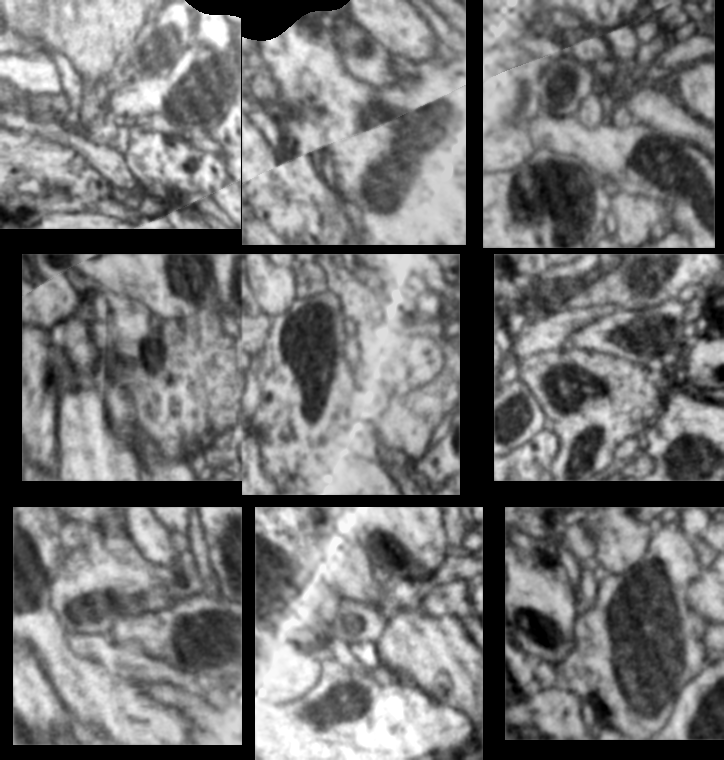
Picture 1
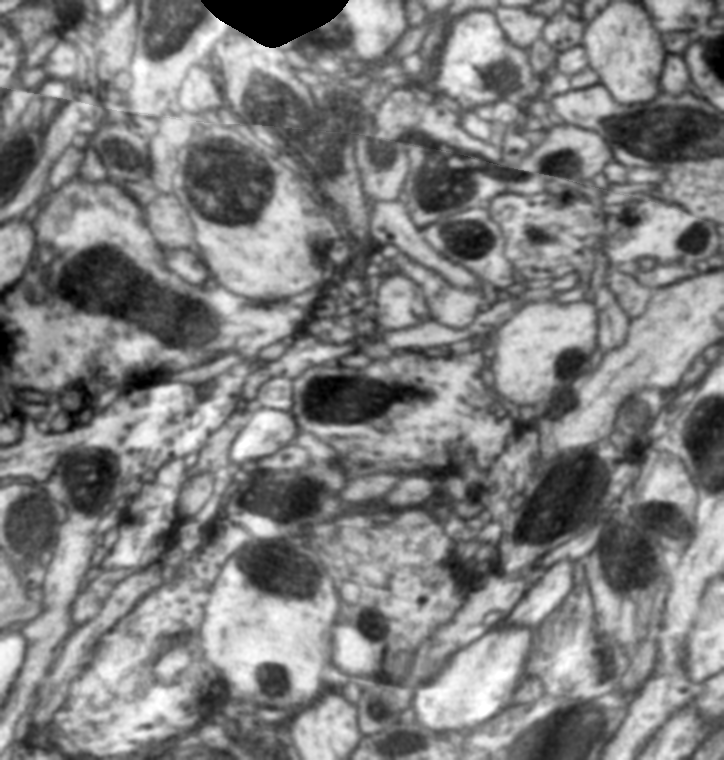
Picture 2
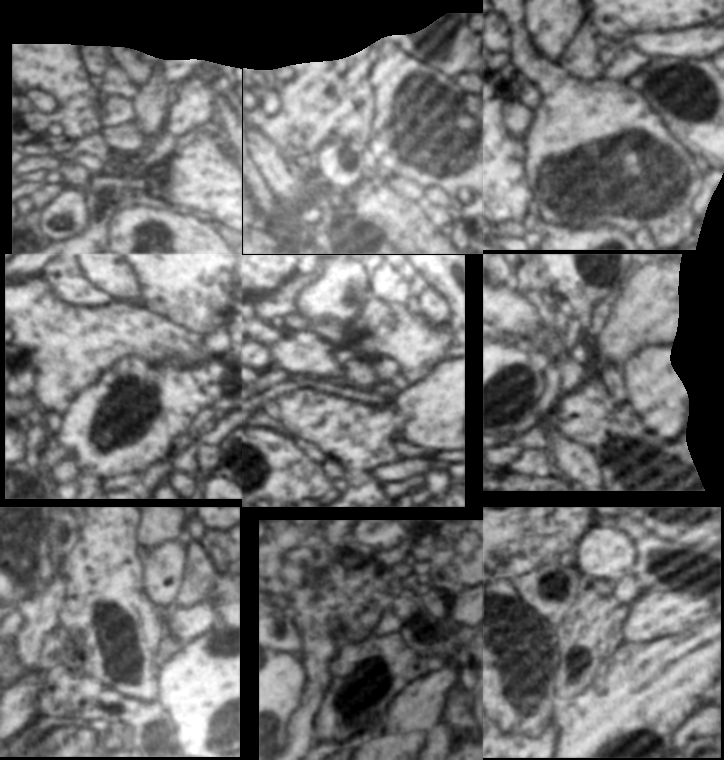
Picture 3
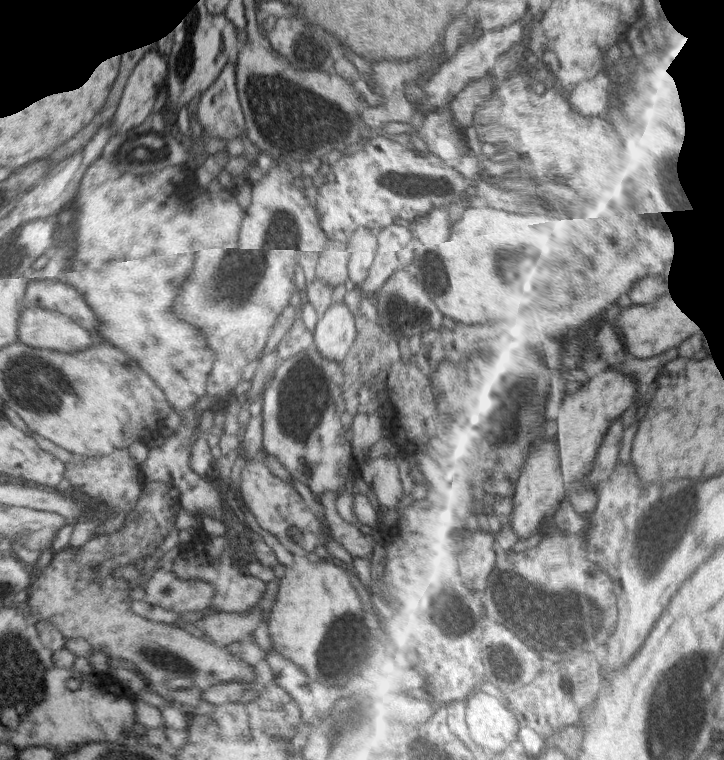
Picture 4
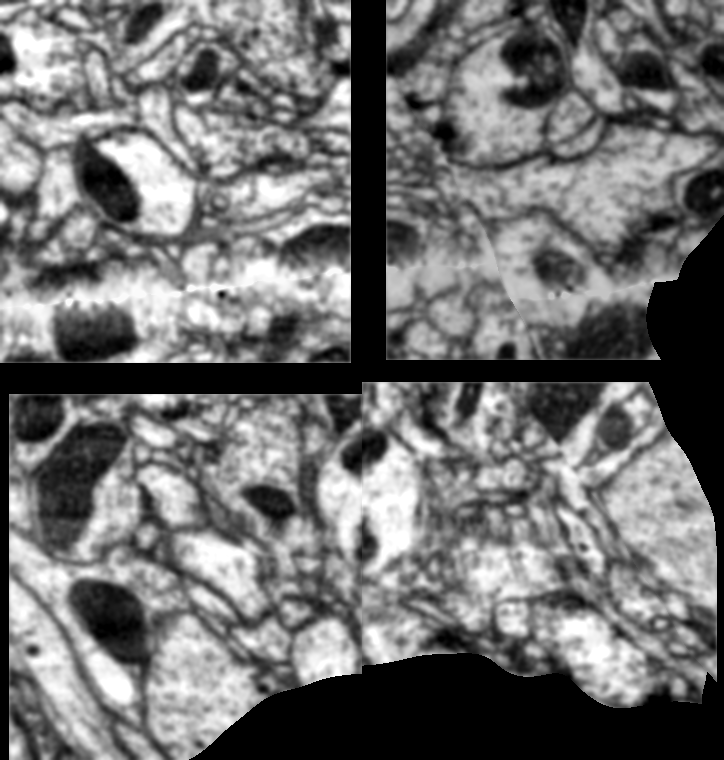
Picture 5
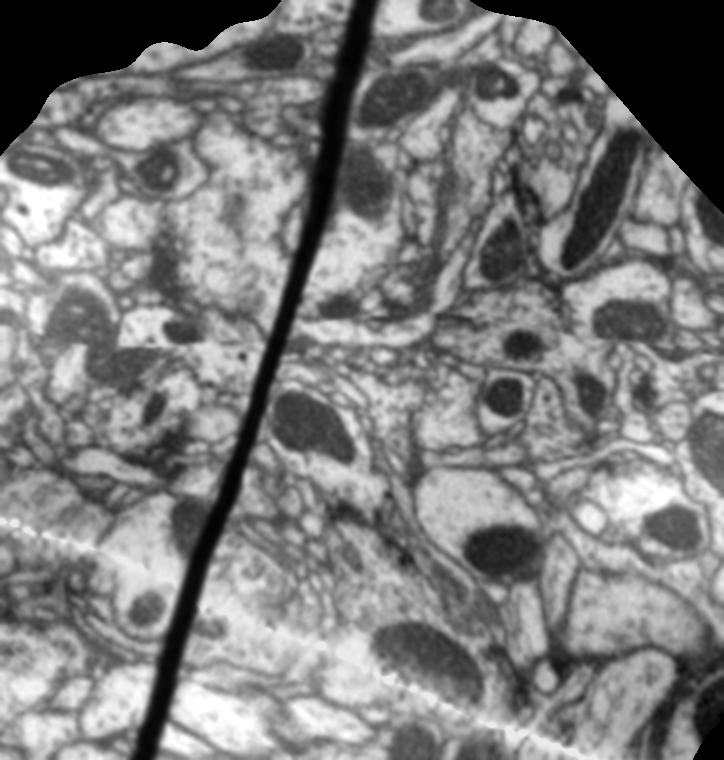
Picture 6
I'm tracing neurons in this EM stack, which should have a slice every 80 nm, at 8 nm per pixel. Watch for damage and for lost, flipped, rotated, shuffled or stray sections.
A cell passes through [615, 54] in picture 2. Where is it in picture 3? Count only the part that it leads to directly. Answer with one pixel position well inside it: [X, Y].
[554, 17]

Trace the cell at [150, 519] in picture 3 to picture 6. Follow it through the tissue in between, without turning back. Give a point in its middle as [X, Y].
[210, 423]

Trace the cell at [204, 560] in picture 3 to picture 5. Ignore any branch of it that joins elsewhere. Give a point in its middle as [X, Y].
[391, 401]

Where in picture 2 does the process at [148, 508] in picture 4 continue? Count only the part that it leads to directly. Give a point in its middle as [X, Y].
[458, 166]

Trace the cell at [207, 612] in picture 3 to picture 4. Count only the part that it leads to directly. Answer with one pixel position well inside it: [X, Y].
[432, 229]

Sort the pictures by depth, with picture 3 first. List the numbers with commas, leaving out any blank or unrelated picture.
3, 4, 5, 6, 1, 2

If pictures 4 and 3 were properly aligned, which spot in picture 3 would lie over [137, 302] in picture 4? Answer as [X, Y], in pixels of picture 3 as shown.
[106, 342]

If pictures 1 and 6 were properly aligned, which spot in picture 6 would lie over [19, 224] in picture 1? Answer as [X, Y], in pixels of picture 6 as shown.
[93, 591]

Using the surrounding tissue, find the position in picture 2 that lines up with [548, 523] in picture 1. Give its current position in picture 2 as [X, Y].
[588, 212]

